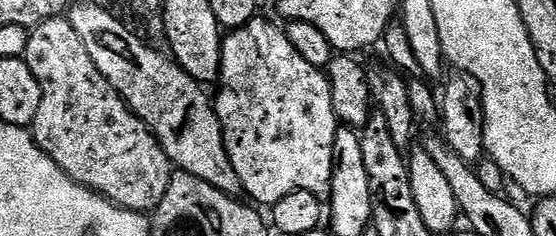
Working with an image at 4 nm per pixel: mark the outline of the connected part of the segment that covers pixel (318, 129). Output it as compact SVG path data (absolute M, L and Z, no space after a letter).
M253 18L246 26L231 29L220 46L221 88L220 93L214 96L214 105L224 131L229 160L244 184L245 193L252 195L251 199L257 205L276 204L286 198L286 194L294 194L294 190L310 190L310 194L327 197L332 190L332 166L336 158L334 142L338 127L334 102L330 102L328 77L321 69L310 66L310 62L290 46L290 38L281 25L279 28L260 19Z

